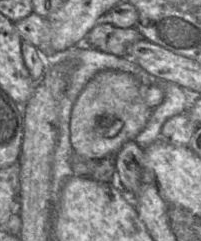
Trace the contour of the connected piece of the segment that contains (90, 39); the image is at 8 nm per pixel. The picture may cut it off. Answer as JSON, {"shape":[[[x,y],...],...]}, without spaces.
{"shape":[[[98,22],[86,35],[88,47],[115,56],[128,56],[128,47],[144,39],[139,30],[133,28],[119,28],[108,22]]]}

